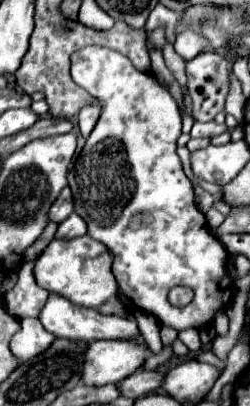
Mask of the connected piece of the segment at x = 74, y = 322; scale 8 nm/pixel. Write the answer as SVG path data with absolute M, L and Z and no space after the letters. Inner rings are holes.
M49 294L47 304L43 306L39 314L41 324L47 332L51 332L57 338L73 338L73 340L87 340L93 342L97 338L135 338L139 336L135 318L121 318L121 316L105 316L97 308L83 308L67 298L61 298L59 294Z

